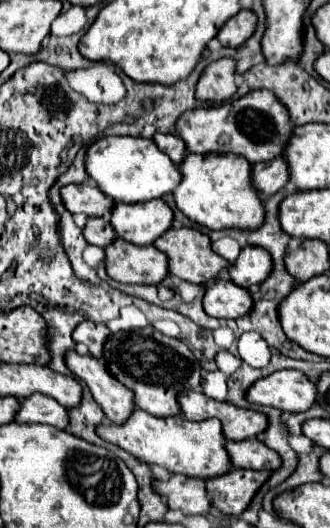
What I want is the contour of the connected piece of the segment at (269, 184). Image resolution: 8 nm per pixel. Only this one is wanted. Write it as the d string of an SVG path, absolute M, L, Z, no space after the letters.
M282 157L266 163L256 163L252 169L252 183L264 197L278 193L282 187L286 187L288 181L288 165Z

